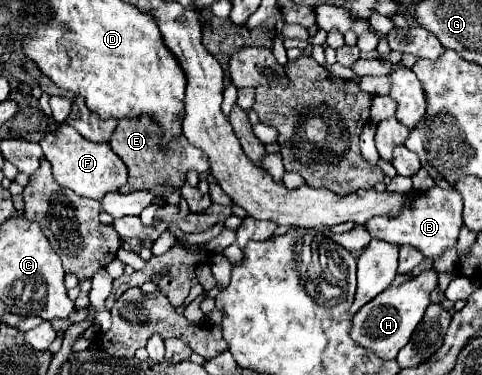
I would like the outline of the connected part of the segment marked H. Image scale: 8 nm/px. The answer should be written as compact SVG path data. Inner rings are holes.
M433 269L421 271L419 275L411 277L399 287L389 287L383 293L379 293L375 299L365 303L355 315L353 315L353 329L351 337L361 347L367 347L375 351L381 359L395 359L399 349L407 345L411 333L419 325L425 309L431 305L431 293L437 289L439 279Z

